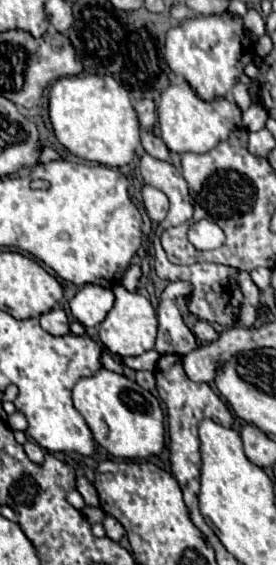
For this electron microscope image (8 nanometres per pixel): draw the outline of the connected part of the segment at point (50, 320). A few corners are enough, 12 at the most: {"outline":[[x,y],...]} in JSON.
{"outline":[[61,308],[39,318],[41,328],[57,336],[69,334],[69,320]]}

